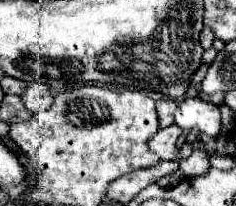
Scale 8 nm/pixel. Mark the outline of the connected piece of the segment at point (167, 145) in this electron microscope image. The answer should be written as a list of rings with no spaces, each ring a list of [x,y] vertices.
[[[170,125],[166,129],[160,129],[154,137],[148,139],[148,147],[152,149],[152,153],[156,153],[161,159],[175,160],[176,141],[180,137],[180,127],[178,125]]]

